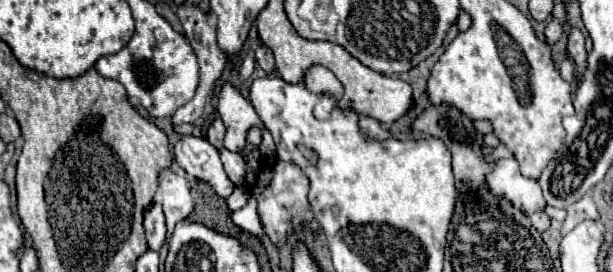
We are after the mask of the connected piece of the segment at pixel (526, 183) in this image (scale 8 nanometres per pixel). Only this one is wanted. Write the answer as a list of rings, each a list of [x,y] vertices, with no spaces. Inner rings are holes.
[[[515,159],[495,161],[493,171],[487,175],[487,183],[495,195],[503,195],[527,215],[533,211],[541,211],[547,205],[539,183],[535,179],[525,179]]]

